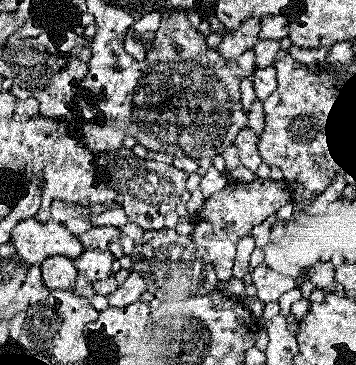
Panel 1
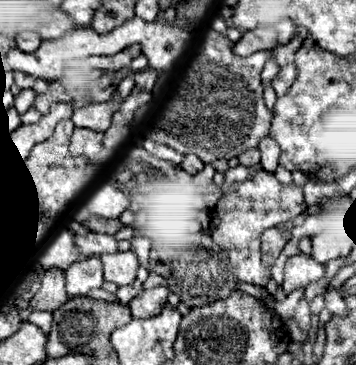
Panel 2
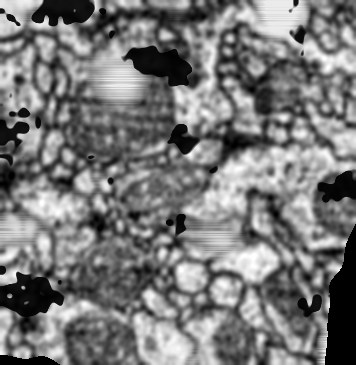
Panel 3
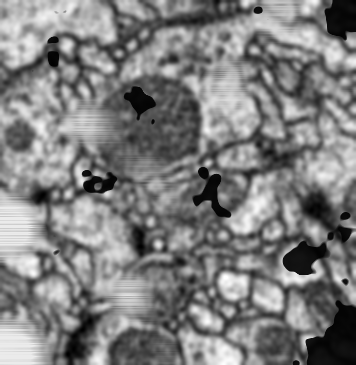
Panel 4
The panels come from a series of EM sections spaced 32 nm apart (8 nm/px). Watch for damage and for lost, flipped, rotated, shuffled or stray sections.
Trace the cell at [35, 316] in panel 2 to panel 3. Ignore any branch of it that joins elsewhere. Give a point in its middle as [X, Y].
[262, 339]

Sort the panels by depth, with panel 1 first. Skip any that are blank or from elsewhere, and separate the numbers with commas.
1, 3, 4, 2

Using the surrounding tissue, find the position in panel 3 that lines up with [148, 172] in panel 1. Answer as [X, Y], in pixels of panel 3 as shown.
[149, 180]

